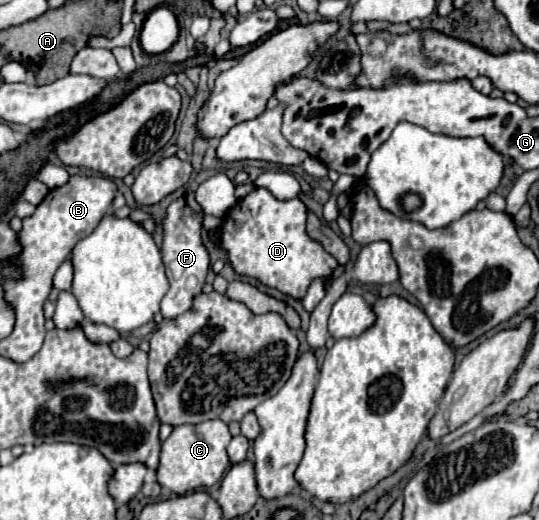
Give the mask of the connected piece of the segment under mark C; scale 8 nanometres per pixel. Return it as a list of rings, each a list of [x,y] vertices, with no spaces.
[[[213,419],[201,425],[175,427],[169,439],[161,445],[161,463],[157,469],[159,485],[171,489],[175,495],[185,495],[189,491],[215,485],[229,469],[229,457],[225,451],[229,441],[231,433],[221,419]]]

